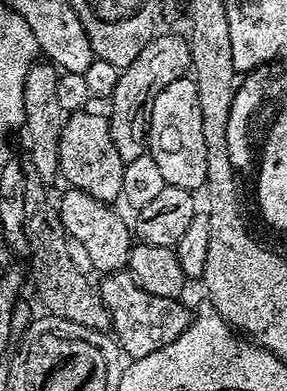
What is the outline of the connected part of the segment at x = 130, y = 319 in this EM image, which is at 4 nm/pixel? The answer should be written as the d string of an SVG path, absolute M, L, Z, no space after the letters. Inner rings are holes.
M131 272L105 273L99 278L98 288L102 303L106 303L106 311L110 315L111 332L120 347L123 356L128 359L145 357L178 339L182 331L186 331L190 313L183 305L183 300L162 295L150 295L132 276Z

